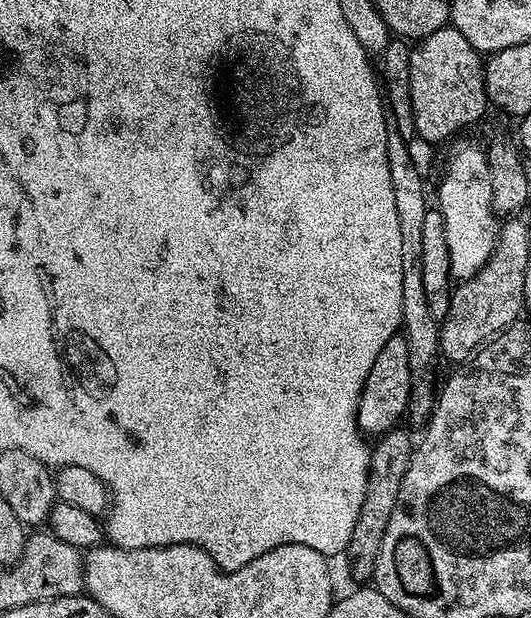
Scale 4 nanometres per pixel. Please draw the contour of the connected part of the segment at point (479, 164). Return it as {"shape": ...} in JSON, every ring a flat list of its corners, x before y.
{"shape":[[468,148,465,152,456,152,448,169,444,172,444,181,440,184,440,204,438,211,446,222,446,246,450,250,450,274,453,281,463,282,474,278,478,270,490,258,496,245,498,235,498,213,492,209,492,191,490,190,490,166,487,155,476,148]]}

